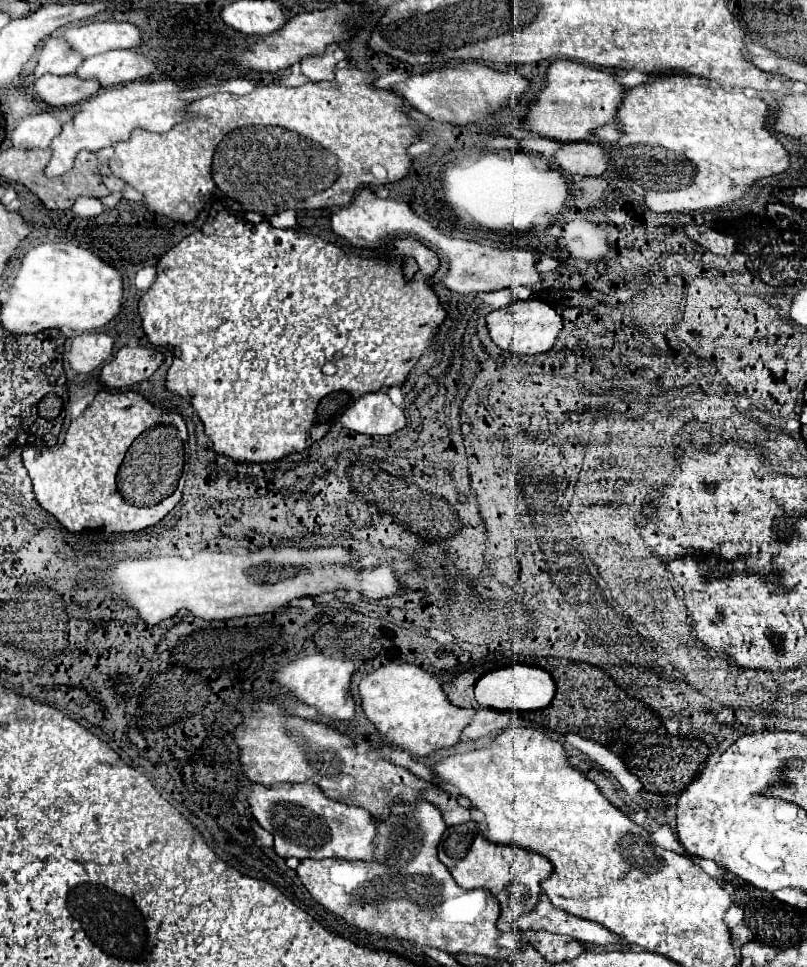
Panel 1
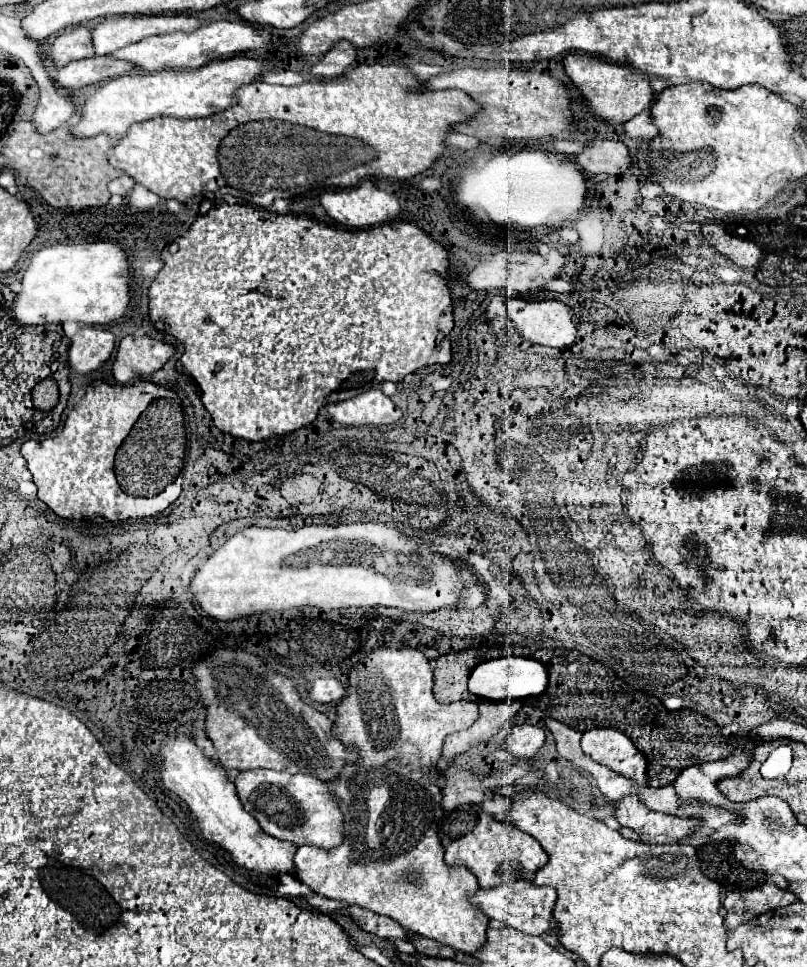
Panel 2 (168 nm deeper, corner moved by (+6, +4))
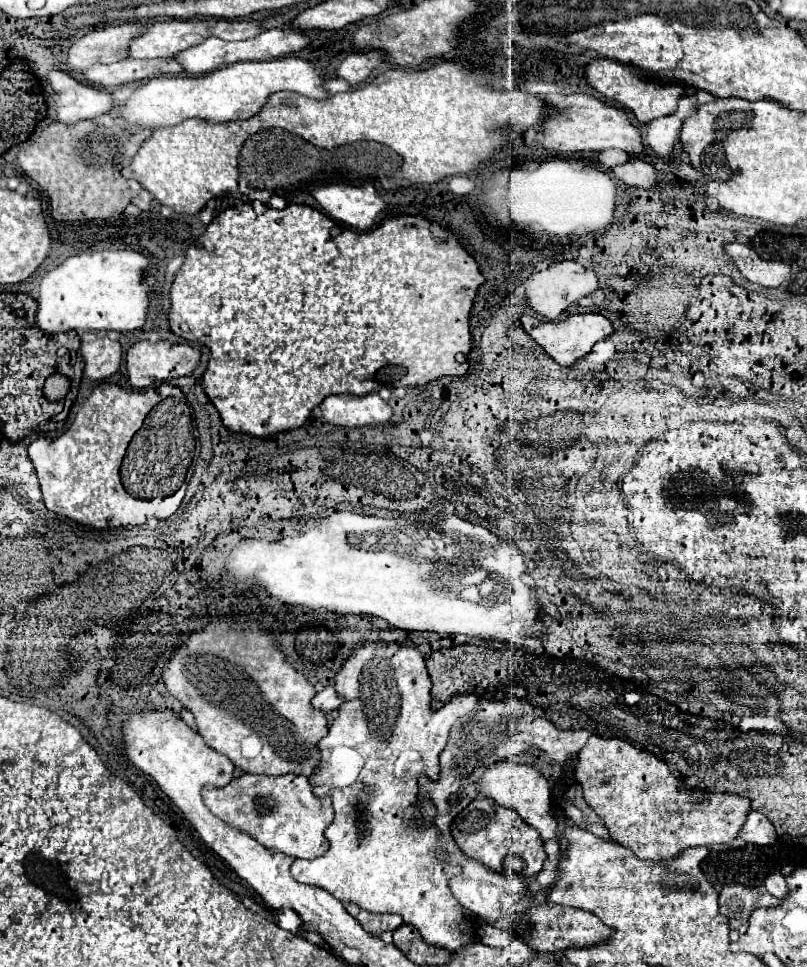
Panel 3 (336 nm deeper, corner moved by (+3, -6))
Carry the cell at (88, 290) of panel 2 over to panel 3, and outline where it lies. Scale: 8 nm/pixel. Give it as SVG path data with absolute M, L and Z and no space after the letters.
M132 249L124 251L94 251L68 257L62 265L46 273L38 287L38 313L36 323L44 333L60 331L134 331L144 325L148 313L148 283L144 281L144 271L148 269L148 259Z

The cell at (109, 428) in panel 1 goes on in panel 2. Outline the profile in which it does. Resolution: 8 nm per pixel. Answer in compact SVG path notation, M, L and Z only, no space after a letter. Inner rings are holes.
M137 381L133 385L89 385L83 399L71 409L65 427L57 437L43 441L31 439L21 447L29 471L33 473L33 483L39 487L37 497L65 519L125 521L131 517L151 517L167 509L181 493L181 475L175 481L169 481L167 475L163 479L159 473L149 481L151 489L143 491L143 495L129 495L119 487L113 473L113 457L121 441L129 435L147 405L161 395L163 387L151 381ZM145 493L151 497L145 497Z

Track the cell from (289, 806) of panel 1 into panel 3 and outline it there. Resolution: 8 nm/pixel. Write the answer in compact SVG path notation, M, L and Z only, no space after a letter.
M244 773L232 779L226 787L204 789L206 807L224 823L238 827L256 837L264 847L302 859L314 859L328 849L325 829L334 818L328 803L314 797L312 787L304 775L252 775Z

